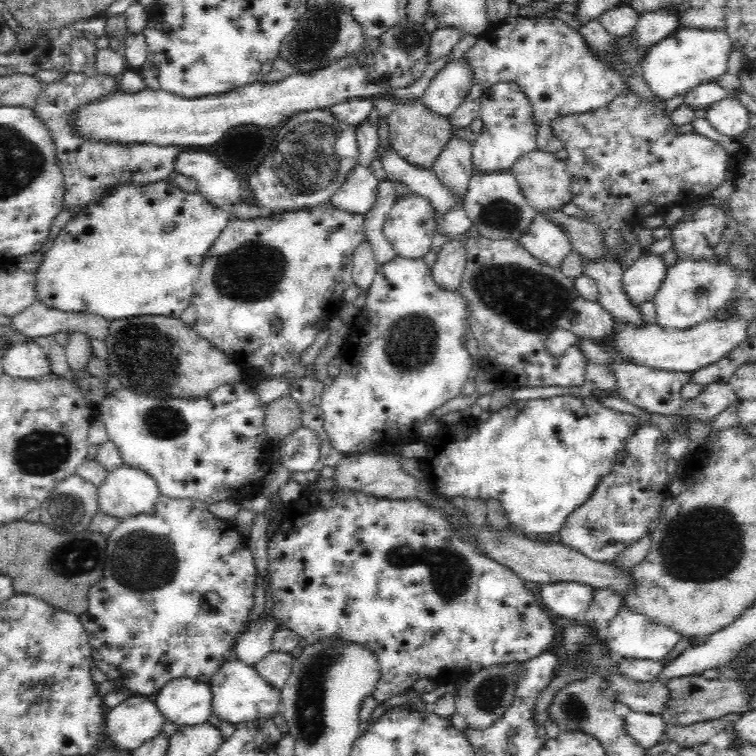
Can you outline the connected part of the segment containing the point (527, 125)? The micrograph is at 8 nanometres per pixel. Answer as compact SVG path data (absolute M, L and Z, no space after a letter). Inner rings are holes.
M500 82L486 89L480 98L482 129L472 143L471 164L479 172L508 171L520 157L537 148L537 127L534 107L514 82Z

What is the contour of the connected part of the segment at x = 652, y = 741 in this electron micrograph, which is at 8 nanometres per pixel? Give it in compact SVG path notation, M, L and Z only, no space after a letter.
M630 711L625 719L626 733L643 749L659 748L666 743L667 724L657 714Z

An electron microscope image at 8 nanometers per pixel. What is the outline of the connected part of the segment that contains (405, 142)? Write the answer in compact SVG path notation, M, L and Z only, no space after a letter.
M422 100L409 103L394 102L394 112L388 116L389 142L391 147L409 164L421 170L430 170L435 165L435 160L450 142L453 136L453 127L447 118L431 112L422 103Z

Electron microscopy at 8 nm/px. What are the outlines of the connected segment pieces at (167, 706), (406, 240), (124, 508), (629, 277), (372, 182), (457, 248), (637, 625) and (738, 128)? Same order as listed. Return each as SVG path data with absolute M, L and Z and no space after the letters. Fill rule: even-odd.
M182 677L166 682L156 694L154 704L165 720L181 726L206 723L212 714L208 683Z
M408 192L394 203L384 221L383 233L398 257L424 259L431 250L432 237L437 232L437 215L427 198L413 192Z
M123 465L116 468L113 472L108 471L108 475L104 483L97 488L98 510L102 511L107 516L114 516L114 518L128 518L137 514L150 514L156 504L159 494L157 483L146 472L134 469L130 466Z
M642 254L623 272L622 288L636 307L639 308L644 302L652 302L664 280L666 268L661 256Z
M358 164L332 195L331 204L347 213L365 215L376 200L378 182L372 169Z
M446 241L438 253L438 260L431 268L434 283L442 289L456 290L466 263L466 249L460 241Z
M624 606L610 620L603 637L607 650L614 655L620 655L623 659L653 660L660 662L674 648L678 640L681 639L681 636L674 632L674 630L666 626L656 625L650 619L642 616L642 614L638 614Z
M732 97L708 105L706 110L705 119L724 136L739 138L748 128L748 110Z

